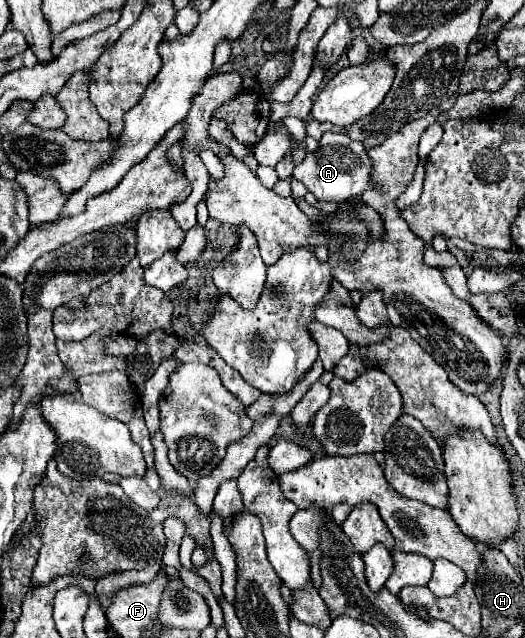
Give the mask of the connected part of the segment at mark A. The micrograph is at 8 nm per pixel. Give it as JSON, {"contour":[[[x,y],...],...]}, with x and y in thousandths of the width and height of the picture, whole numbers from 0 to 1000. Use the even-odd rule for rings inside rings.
{"contour":[[[619,207],[600,238],[585,238],[581,251],[562,260],[558,279],[570,282],[604,313],[657,320],[684,310],[707,292],[707,251],[691,226],[672,223],[653,207]]]}

